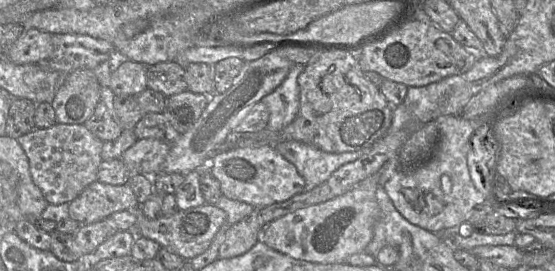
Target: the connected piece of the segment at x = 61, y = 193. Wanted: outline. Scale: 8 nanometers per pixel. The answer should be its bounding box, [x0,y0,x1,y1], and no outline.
[16,123,103,204]

